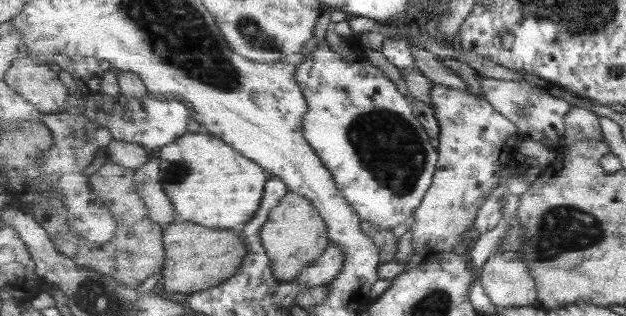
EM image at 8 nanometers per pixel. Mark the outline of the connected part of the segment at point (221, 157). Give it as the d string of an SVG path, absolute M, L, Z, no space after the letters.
M186 132L157 152L161 160L161 183L166 186L174 208L183 221L212 229L241 229L254 220L270 176L253 160L246 158L211 132Z

